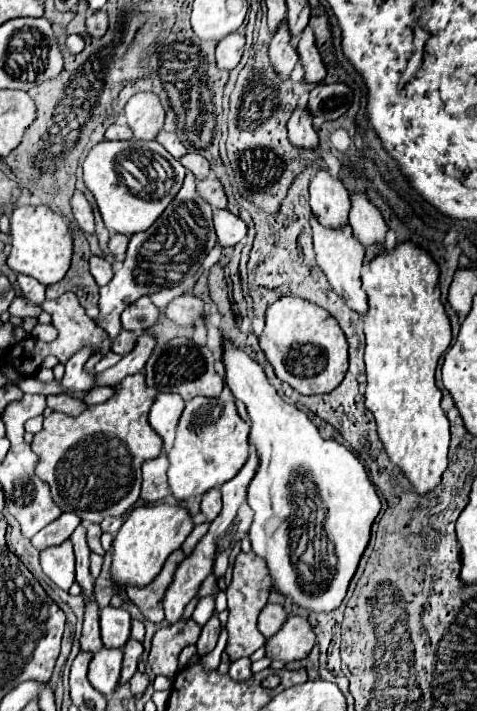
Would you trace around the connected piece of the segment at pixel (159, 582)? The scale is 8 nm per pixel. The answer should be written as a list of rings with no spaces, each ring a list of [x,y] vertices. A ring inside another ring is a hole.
[[[175,550],[175,552],[167,558],[163,570],[157,574],[157,578],[155,578],[151,584],[147,584],[147,586],[143,586],[143,588],[127,586],[127,596],[129,596],[129,600],[139,608],[139,612],[145,616],[145,620],[155,622],[155,624],[161,624],[161,622],[165,620],[163,606],[161,606],[163,594],[165,594],[165,588],[169,586],[169,582],[171,582],[171,578],[173,578],[173,572],[175,572],[177,564],[179,564],[183,558],[185,558],[183,550]]]

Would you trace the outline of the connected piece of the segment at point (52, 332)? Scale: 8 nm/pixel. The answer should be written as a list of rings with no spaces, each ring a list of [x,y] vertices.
[[[37,324],[37,326],[33,328],[31,336],[37,338],[37,340],[43,340],[43,342],[51,342],[51,340],[57,338],[57,330],[55,330],[53,324],[47,324],[47,326],[45,326],[45,324]]]

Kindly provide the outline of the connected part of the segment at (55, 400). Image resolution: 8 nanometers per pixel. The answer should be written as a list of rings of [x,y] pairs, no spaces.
[[[51,394],[47,396],[47,406],[55,412],[63,412],[67,416],[79,416],[83,410],[87,410],[87,404],[75,396],[69,394]]]

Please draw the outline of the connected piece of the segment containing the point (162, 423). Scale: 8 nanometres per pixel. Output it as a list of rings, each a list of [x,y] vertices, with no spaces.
[[[159,392],[155,396],[155,402],[149,412],[149,424],[163,438],[165,450],[171,450],[171,446],[173,446],[175,428],[177,428],[179,416],[183,412],[183,406],[185,406],[185,402],[183,402],[183,398],[179,398],[179,394]]]

